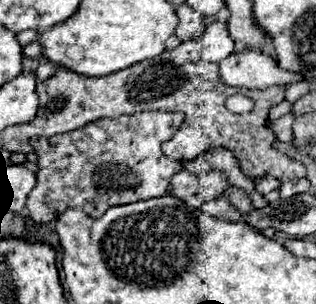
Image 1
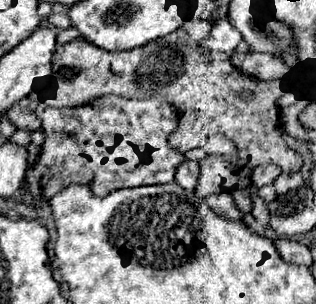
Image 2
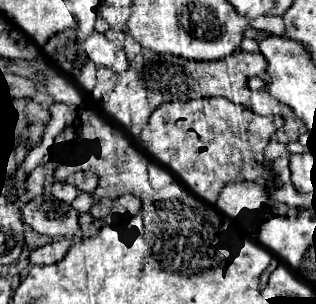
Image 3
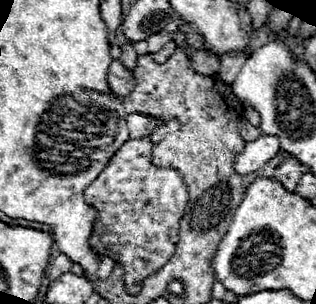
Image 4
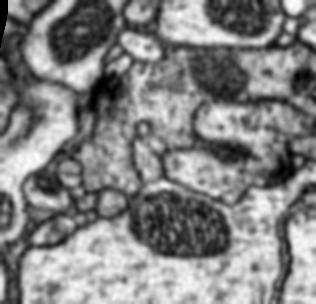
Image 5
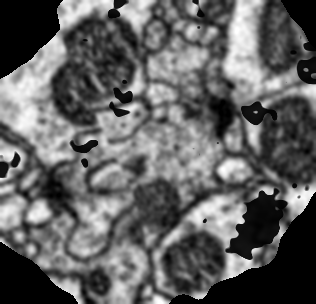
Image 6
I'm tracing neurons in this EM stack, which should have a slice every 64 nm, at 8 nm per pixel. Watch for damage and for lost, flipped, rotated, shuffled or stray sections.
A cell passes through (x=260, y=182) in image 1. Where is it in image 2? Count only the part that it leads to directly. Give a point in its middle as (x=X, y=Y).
(x=264, y=175)

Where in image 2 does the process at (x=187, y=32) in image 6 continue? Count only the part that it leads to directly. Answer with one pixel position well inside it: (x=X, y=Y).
(x=283, y=184)

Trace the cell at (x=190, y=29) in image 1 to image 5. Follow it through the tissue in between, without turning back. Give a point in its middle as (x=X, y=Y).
(x=142, y=10)

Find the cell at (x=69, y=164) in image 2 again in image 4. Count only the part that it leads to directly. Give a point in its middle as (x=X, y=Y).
(x=139, y=206)

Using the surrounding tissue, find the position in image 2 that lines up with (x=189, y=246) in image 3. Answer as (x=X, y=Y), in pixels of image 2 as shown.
(x=163, y=239)

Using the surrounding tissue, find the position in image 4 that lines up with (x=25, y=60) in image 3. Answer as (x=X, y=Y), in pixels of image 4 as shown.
(x=297, y=47)

